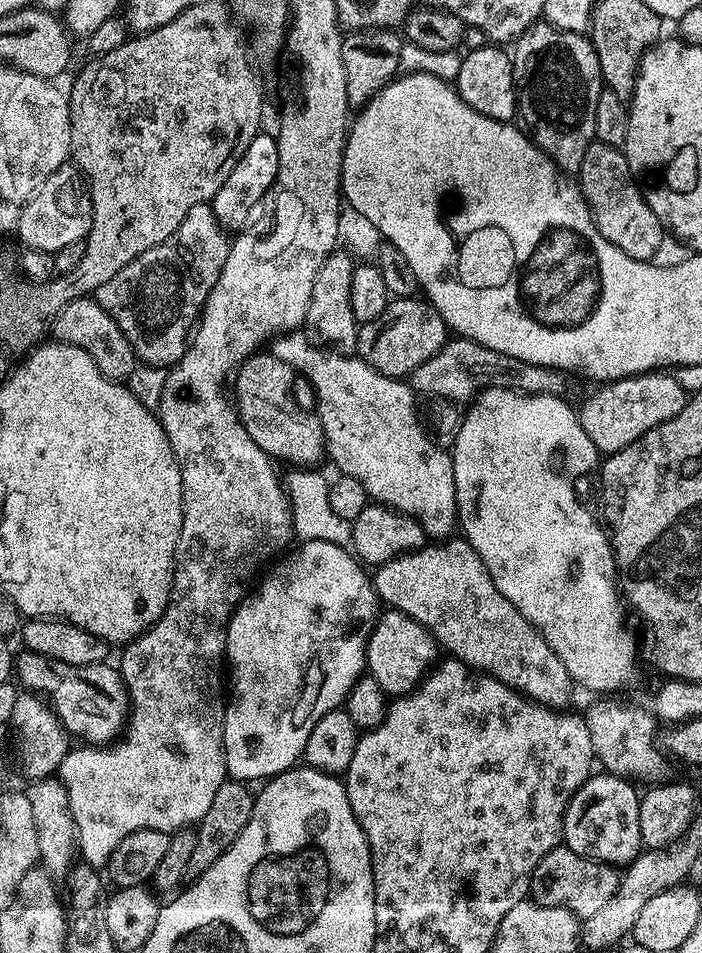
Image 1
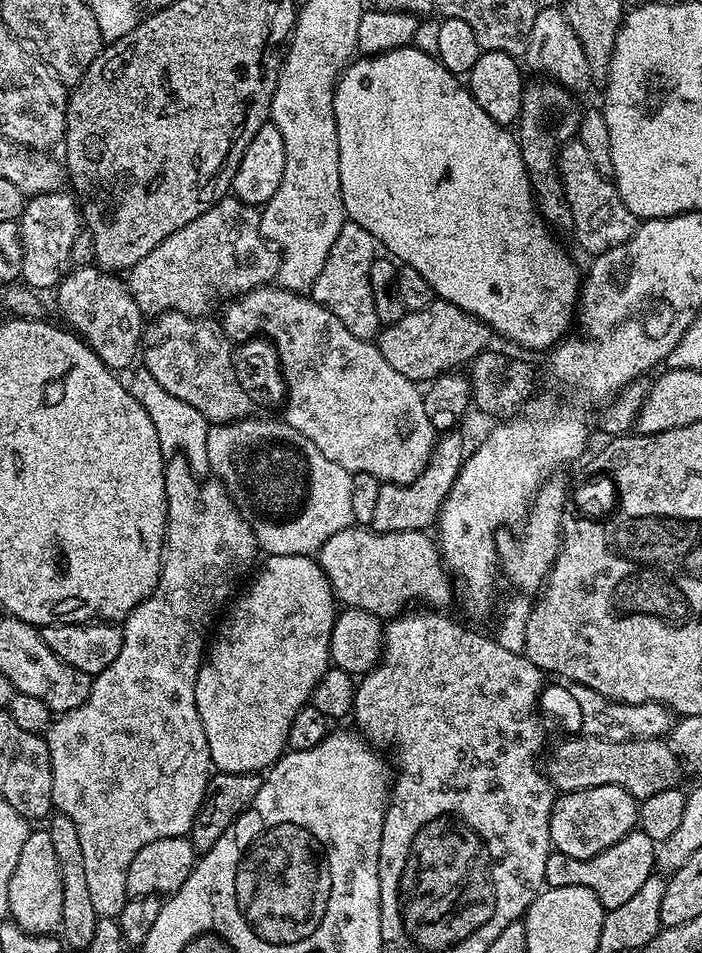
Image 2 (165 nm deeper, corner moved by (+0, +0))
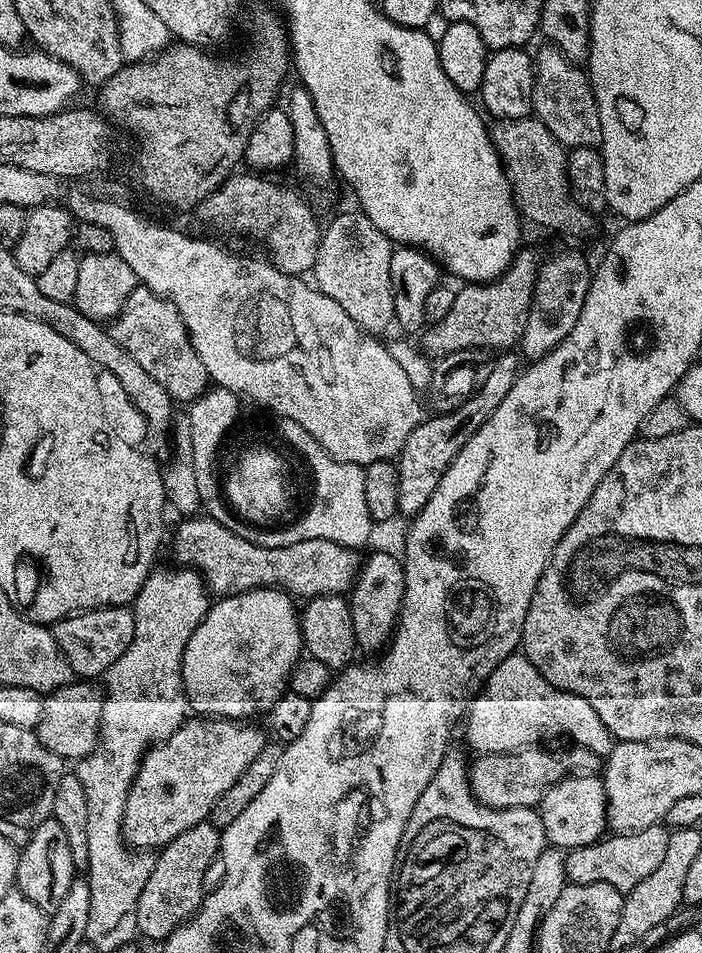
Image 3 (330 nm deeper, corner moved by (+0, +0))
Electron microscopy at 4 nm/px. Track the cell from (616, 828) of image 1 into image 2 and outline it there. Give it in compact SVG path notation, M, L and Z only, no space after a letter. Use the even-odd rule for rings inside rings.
M594 786L590 790L557 795L550 814L550 838L555 851L570 854L570 858L590 858L614 846L614 842L618 842L627 832L633 831L637 824L638 802L630 793L618 786Z

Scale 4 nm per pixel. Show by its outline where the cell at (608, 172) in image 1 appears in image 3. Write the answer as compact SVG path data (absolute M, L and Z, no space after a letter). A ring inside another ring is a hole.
M527 115L520 120L493 123L490 133L496 153L504 164L516 211L521 217L525 221L533 220L544 228L565 232L568 236L586 235L592 228L593 213L574 199L568 187L568 152L550 134L550 130L546 130L544 123Z

